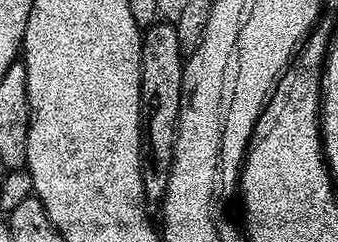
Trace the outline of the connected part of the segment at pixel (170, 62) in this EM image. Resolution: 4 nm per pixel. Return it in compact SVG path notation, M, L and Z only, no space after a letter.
M156 21L142 32L141 49L141 181L148 204L162 204L173 165L173 149L181 113L181 81L185 56L174 22Z

